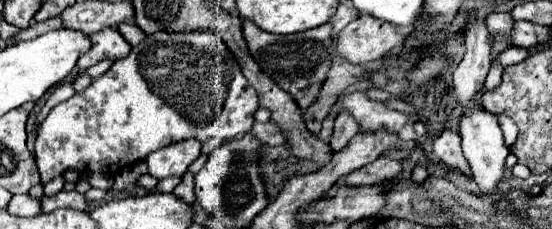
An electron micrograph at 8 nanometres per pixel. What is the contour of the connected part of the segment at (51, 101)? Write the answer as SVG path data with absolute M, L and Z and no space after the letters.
M66 82L66 84L62 84L62 86L58 86L54 92L52 92L52 96L46 100L46 104L44 104L44 108L42 108L42 112L38 114L38 120L36 120L36 126L44 120L44 114L48 114L50 112L50 108L52 106L56 106L58 102L64 102L64 100L68 100L70 96L74 94L74 90L72 90L72 82Z

